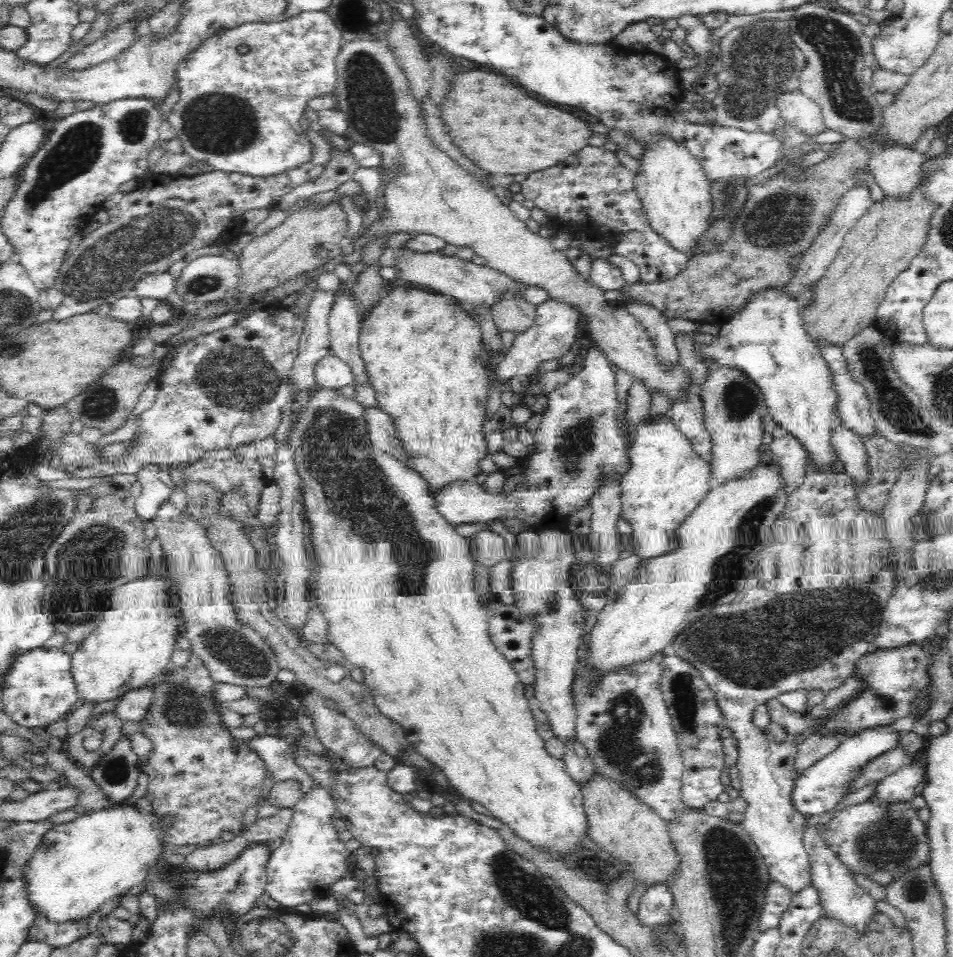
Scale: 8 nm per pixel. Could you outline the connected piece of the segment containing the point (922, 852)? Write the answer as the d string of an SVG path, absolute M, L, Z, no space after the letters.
M875 794L862 804L836 811L830 822L817 826L817 832L824 845L848 869L850 876L862 874L885 888L901 874L914 873L928 865L927 825L918 818L918 808L912 806L910 799L883 802Z

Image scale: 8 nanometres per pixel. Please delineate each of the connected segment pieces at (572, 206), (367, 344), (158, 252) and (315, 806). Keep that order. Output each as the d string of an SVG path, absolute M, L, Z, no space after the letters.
M587 145L552 168L528 174L528 178L521 183L520 198L524 203L544 210L551 223L568 224L572 230L576 230L580 234L588 234L590 239L606 242L606 246L612 248L614 254L632 260L640 268L641 280L639 283L642 285L675 278L682 270L685 270L690 257L676 252L676 249L666 244L664 238L657 235L649 225L648 216L643 210L636 192L635 176L635 173L624 167L615 152L608 151L604 147Z
M396 286L384 298L374 302L370 310L362 311L360 316L359 349L368 373L369 384L375 390L378 408L393 418L394 426L396 426L395 436L398 436L397 440L401 442L401 446L411 456L411 459L404 463L423 475L424 480L427 480L429 484L432 494L450 482L465 479L474 480L481 472L478 468L478 462L488 455L486 434L482 430L485 422L489 384L487 378L488 370L483 364L482 356L480 356L482 354L482 333L480 332L479 321L470 317L466 310L462 310L458 304L448 304L448 300L454 300L454 298L440 293L429 293L417 288Z
M312 162L301 163L298 167L276 175L256 177L223 171L208 172L193 177L172 178L164 184L164 178L156 178L148 188L141 183L136 190L118 196L108 206L110 222L102 224L97 230L86 235L68 260L61 264L53 288L62 292L62 303L53 310L54 319L64 319L84 313L92 313L102 304L112 304L118 298L133 295L136 284L151 273L167 272L172 264L191 253L194 249L219 245L218 234L230 236L228 222L240 218L242 214L254 209L269 208L278 198L288 194L296 186L309 180Z
M313 780L309 793L302 794L292 809L294 812L288 830L282 837L280 846L269 856L269 861L265 866L268 877L265 894L272 897L276 903L280 903L280 907L273 910L274 914L283 918L290 913L290 909L308 904L315 898L329 896L329 890L336 881L343 880L344 877L352 877L355 872L353 852L348 851L344 847L345 844L338 840L339 833L332 825L332 813L336 812L337 808L331 791L327 790L322 782Z

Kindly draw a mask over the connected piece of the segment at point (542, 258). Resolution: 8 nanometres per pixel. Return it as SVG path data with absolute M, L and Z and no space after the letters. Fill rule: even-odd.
M352 38L340 44L334 60L337 74L336 88L332 95L335 100L334 108L342 111L347 120L346 139L350 144L361 143L380 154L382 171L382 193L384 207L377 220L370 222L370 228L364 236L354 236L354 248L363 252L366 245L370 245L380 235L406 232L415 235L434 235L444 239L454 246L470 246L476 256L482 256L485 265L512 278L514 282L525 286L538 286L548 292L552 301L562 303L576 309L576 313L586 320L584 330L590 331L590 338L612 366L625 370L635 376L649 389L657 388L667 394L672 402L684 390L684 386L694 388L688 384L688 376L681 365L676 365L669 371L664 371L656 359L656 351L642 323L626 308L612 310L608 300L604 298L604 291L598 286L590 284L587 276L580 275L572 266L564 251L554 249L550 238L542 237L528 230L526 222L520 221L509 206L502 204L494 193L491 182L485 182L478 176L464 170L456 162L441 152L426 136L426 124L422 117L421 104L414 98L408 79L396 60L395 54L387 47L385 40L370 40L368 38Z

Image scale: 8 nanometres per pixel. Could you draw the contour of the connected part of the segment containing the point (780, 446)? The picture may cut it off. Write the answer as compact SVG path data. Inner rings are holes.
M780 427L772 432L773 441L766 447L774 454L778 465L778 477L782 481L782 493L790 496L804 480L805 468L808 464L807 454L790 433Z

